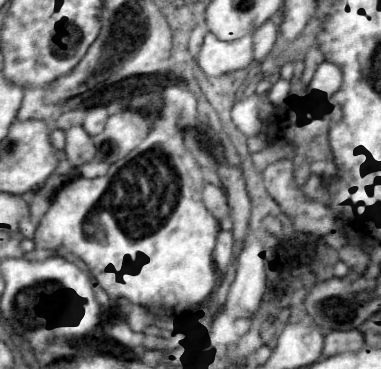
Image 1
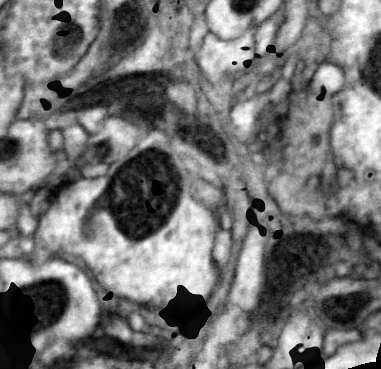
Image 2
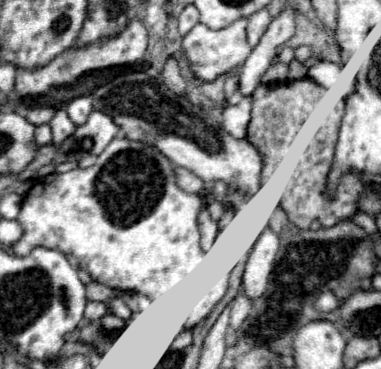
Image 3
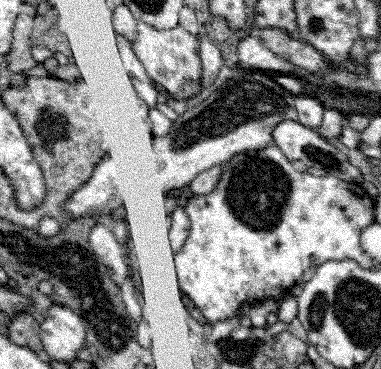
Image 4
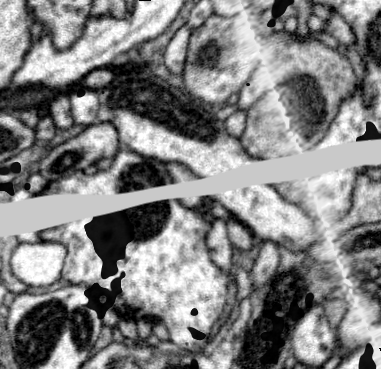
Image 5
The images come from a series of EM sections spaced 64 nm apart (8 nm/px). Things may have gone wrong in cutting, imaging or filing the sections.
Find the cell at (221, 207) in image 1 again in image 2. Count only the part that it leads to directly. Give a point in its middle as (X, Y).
(208, 196)

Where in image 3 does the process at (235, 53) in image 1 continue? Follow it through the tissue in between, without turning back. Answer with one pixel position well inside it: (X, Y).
(210, 52)

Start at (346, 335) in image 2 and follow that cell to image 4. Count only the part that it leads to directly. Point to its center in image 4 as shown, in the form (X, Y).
(25, 332)

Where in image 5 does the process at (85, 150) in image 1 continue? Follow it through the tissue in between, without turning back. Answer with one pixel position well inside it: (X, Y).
(60, 110)

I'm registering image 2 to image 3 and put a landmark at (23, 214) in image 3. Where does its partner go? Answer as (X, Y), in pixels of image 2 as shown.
(41, 227)

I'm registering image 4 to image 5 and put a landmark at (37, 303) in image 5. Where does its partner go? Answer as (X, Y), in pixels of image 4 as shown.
(370, 284)

